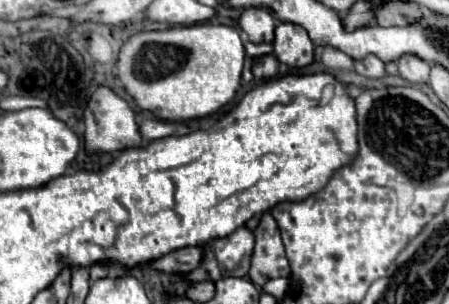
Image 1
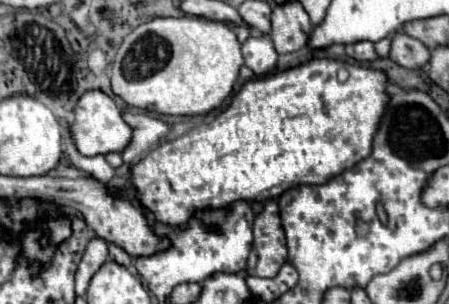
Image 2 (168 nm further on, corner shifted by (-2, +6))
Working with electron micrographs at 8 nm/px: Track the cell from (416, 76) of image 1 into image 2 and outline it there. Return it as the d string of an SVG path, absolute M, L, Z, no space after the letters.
M397 33L391 39L391 53L389 57L407 69L421 69L429 61L429 49L421 43L409 37L407 33Z

